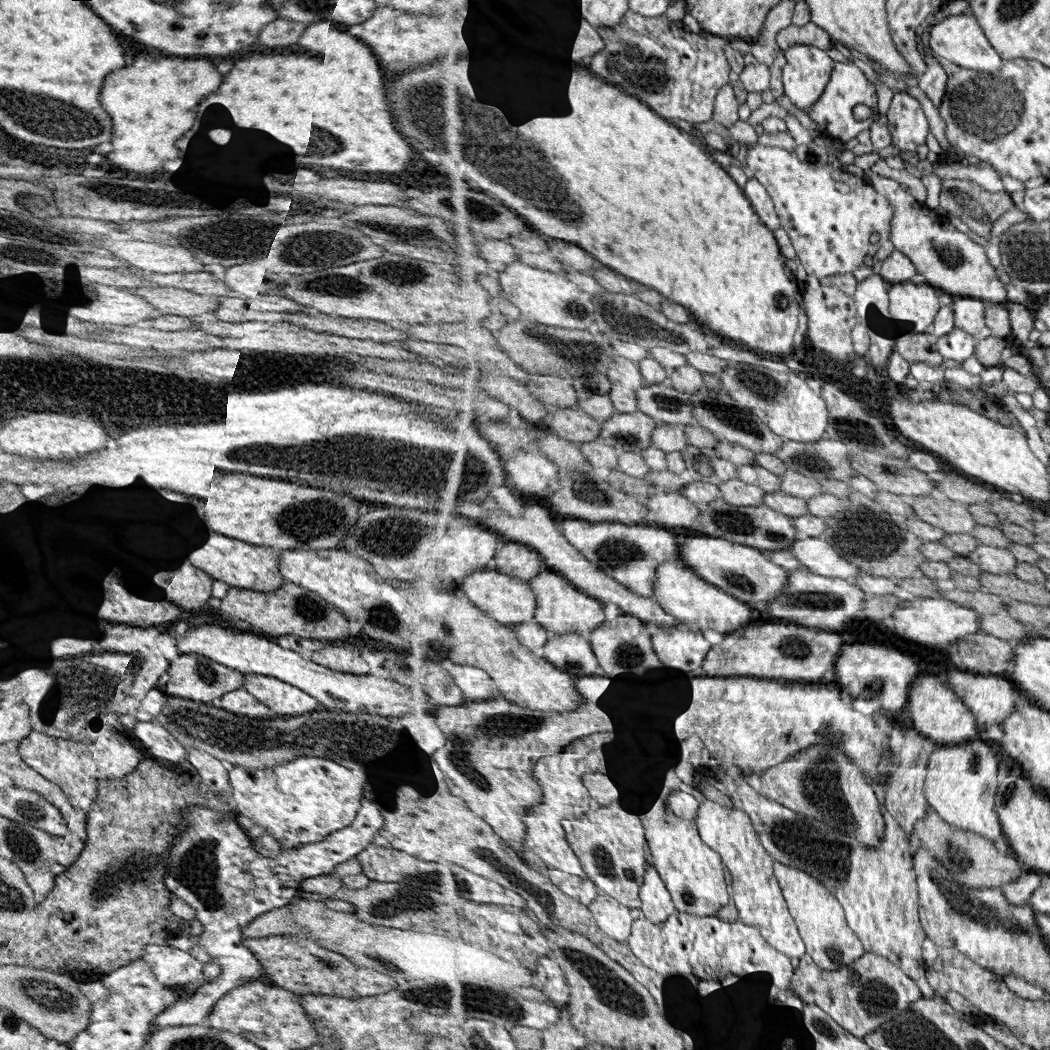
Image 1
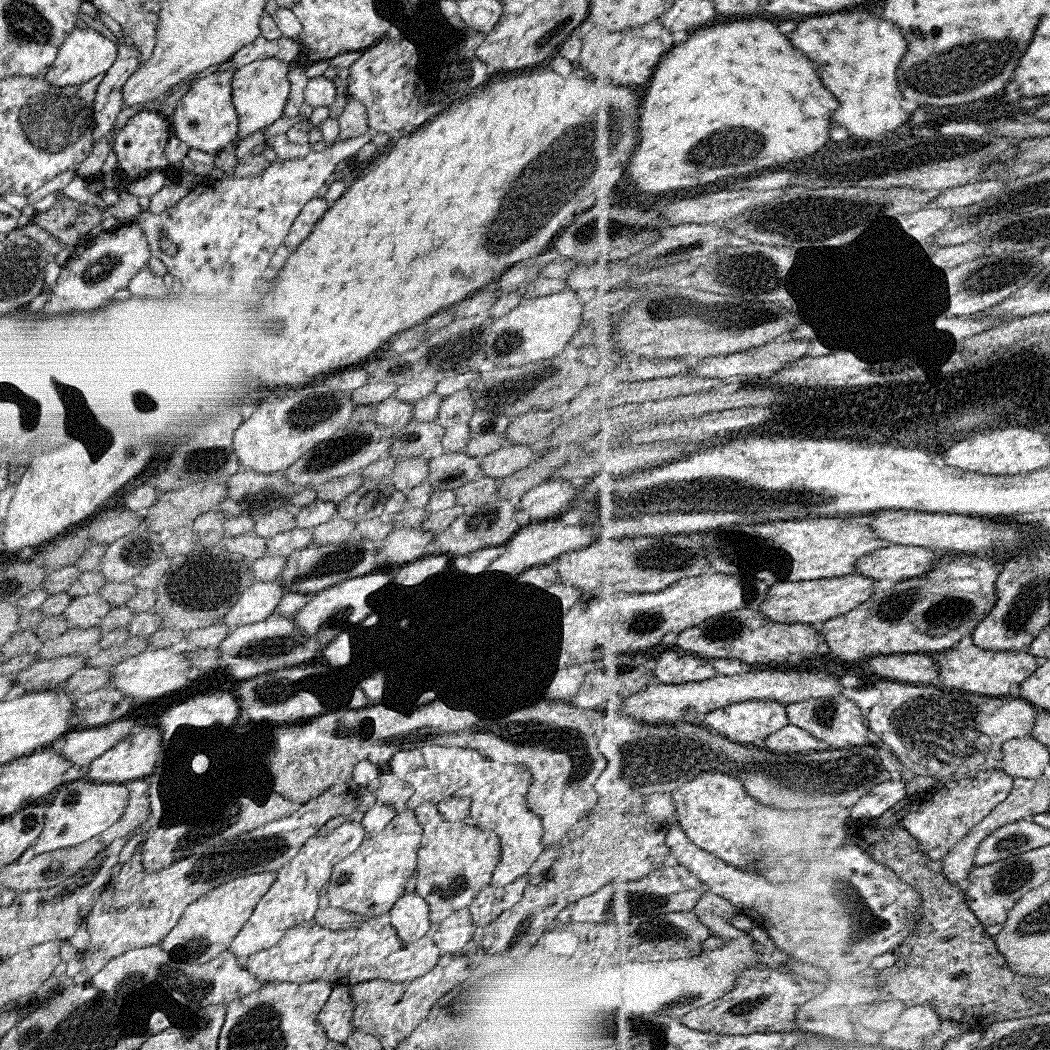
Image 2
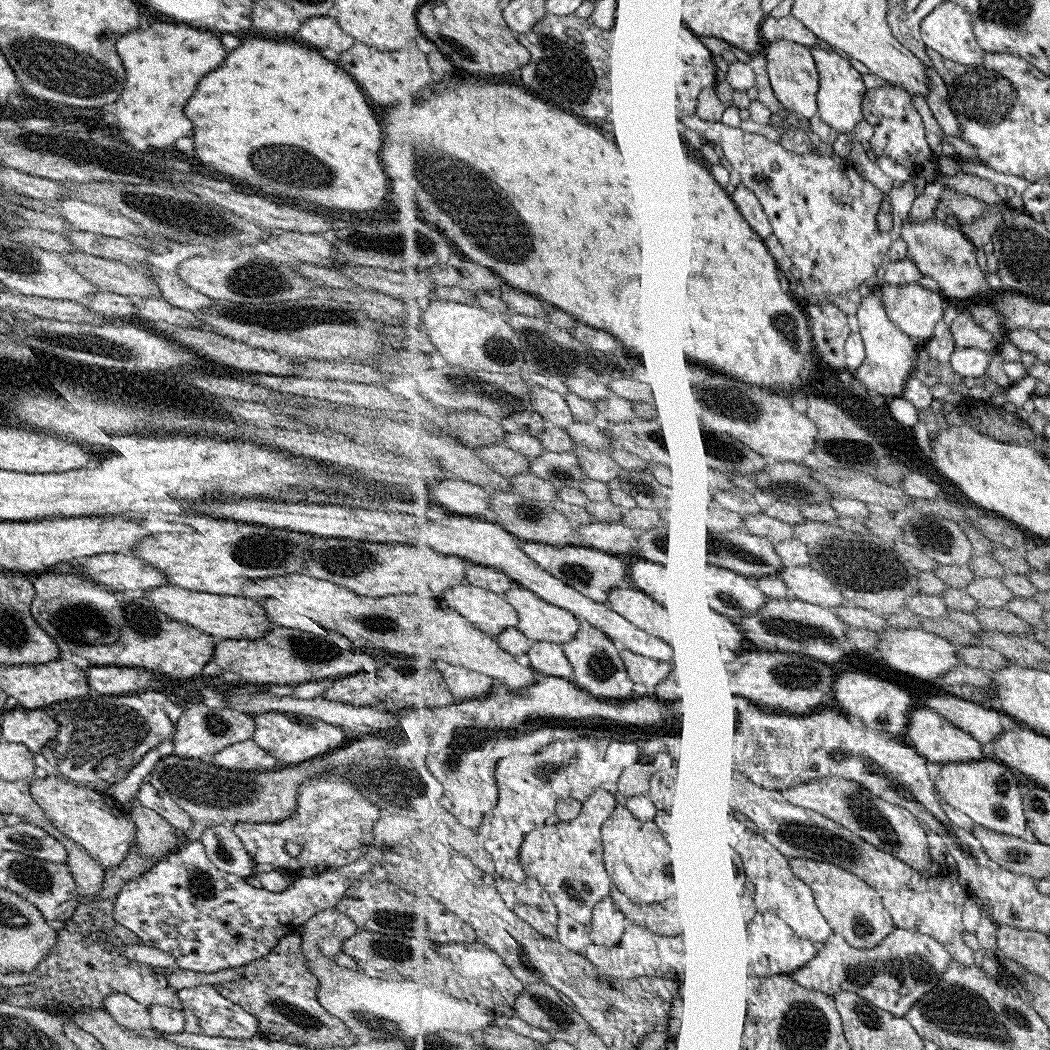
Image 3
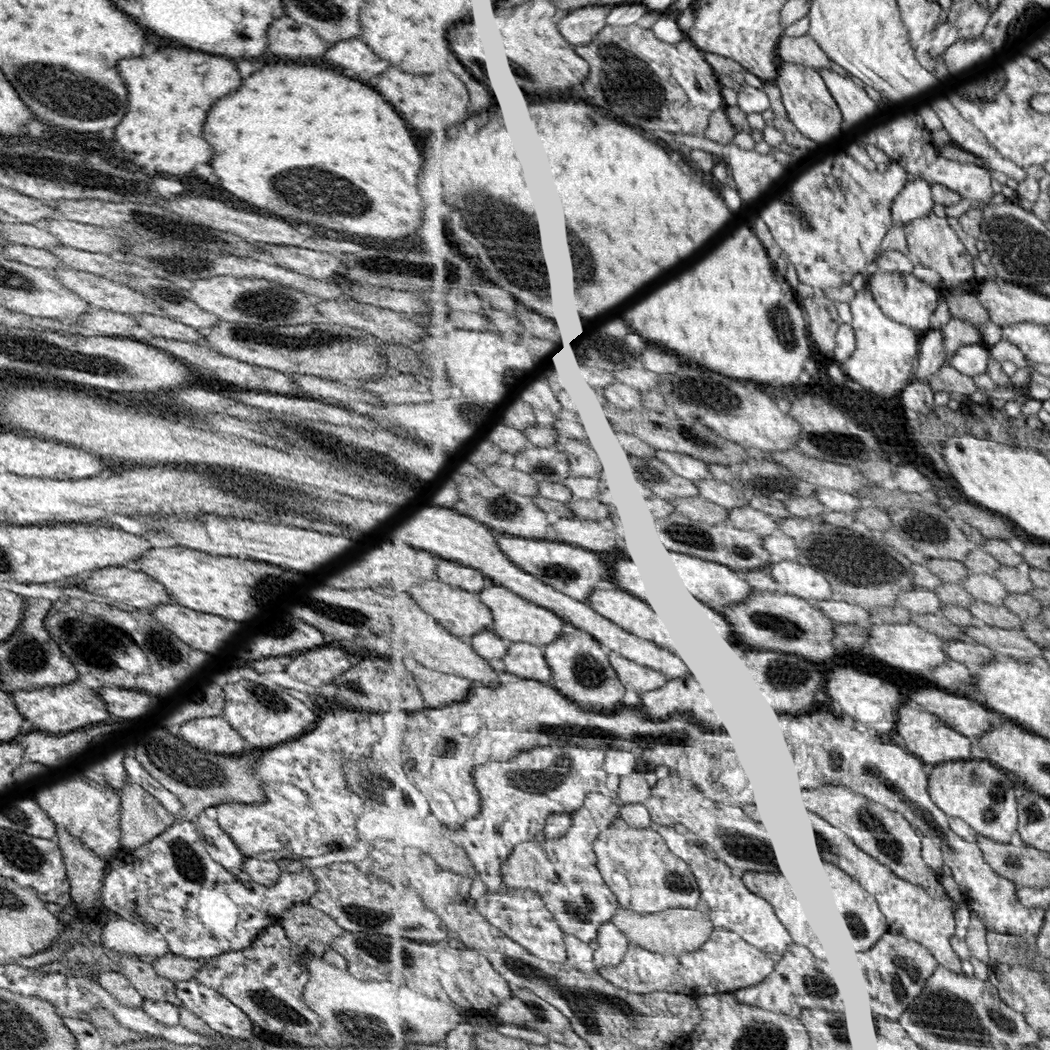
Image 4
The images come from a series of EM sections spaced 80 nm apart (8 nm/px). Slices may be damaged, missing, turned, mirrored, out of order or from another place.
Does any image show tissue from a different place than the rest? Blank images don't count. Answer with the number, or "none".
none

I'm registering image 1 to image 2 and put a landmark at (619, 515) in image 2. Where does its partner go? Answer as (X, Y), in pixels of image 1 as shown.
(437, 488)

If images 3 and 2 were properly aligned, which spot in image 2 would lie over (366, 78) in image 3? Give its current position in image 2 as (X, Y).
(641, 63)

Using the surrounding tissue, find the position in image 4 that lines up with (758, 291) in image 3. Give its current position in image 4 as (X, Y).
(746, 278)

